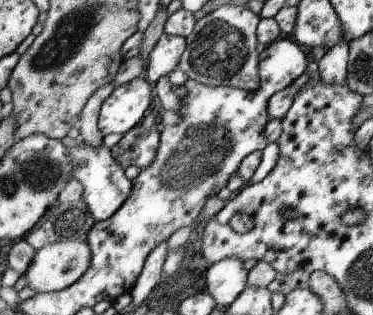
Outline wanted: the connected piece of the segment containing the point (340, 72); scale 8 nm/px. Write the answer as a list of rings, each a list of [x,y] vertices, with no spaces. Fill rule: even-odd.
[[[341,42],[328,48],[321,59],[316,62],[320,81],[325,84],[345,85],[347,61],[348,43]]]

